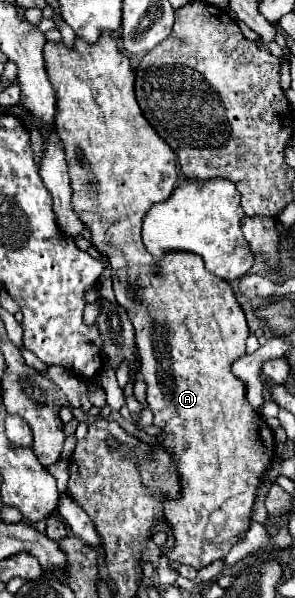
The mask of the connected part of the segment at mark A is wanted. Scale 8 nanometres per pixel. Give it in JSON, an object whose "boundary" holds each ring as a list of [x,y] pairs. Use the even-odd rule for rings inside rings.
{"boundary":[[[101,32],[95,44],[75,38],[73,48],[67,48],[63,42],[47,42],[43,50],[47,74],[59,100],[57,134],[69,162],[69,176],[75,192],[73,208],[89,226],[95,248],[109,256],[115,298],[127,310],[135,326],[135,342],[141,360],[139,374],[147,384],[147,402],[155,414],[155,426],[165,432],[161,436],[163,446],[173,452],[175,466],[181,474],[181,500],[165,502],[165,516],[177,542],[177,546],[167,552],[167,558],[193,568],[205,568],[211,562],[225,558],[237,544],[239,532],[249,528],[255,492],[261,486],[259,478],[273,460],[273,432],[249,406],[243,382],[229,370],[229,366],[245,354],[245,340],[249,336],[247,320],[231,286],[205,270],[203,258],[189,252],[177,252],[157,260],[143,246],[143,218],[153,204],[165,202],[171,196],[177,182],[177,158],[145,120],[135,100],[135,72],[111,32]],[[79,152],[85,156],[85,168],[73,162]],[[89,178],[95,178],[99,184],[87,186]]]}

